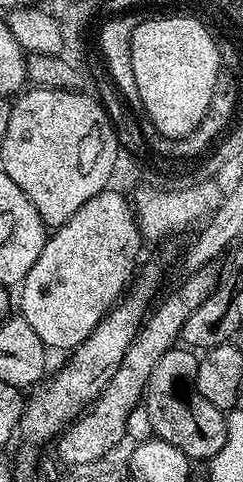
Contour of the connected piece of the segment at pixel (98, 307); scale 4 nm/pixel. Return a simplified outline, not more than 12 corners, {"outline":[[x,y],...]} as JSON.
{"outline":[[121,192],[88,199],[20,282],[47,350],[74,350],[144,248]]}

